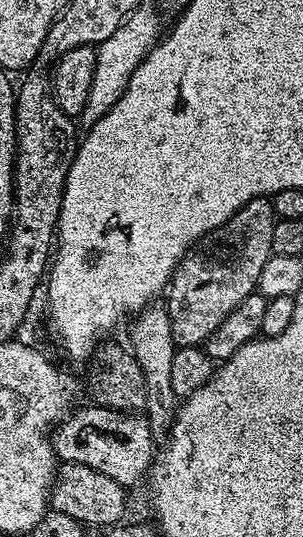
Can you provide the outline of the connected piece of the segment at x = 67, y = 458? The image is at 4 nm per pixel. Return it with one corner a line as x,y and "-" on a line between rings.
102,406
90,407
76,407
52,431
51,445
56,457
68,464
89,466
89,470
106,474
124,490
131,490
142,476
144,479
151,471
153,437
147,417
139,412
119,412
116,408

